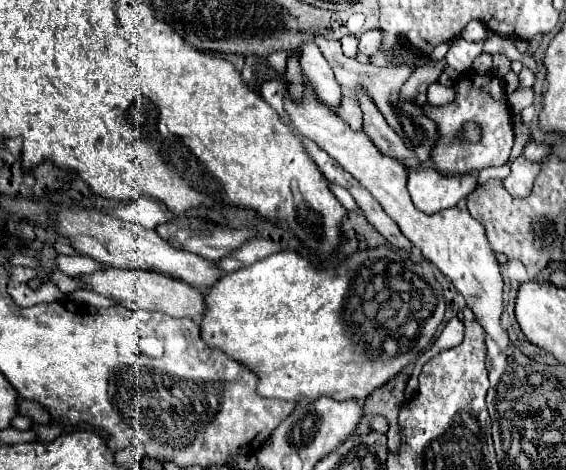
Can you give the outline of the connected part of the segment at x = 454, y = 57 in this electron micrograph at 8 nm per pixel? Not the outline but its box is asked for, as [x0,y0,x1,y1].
[445,31,495,73]

